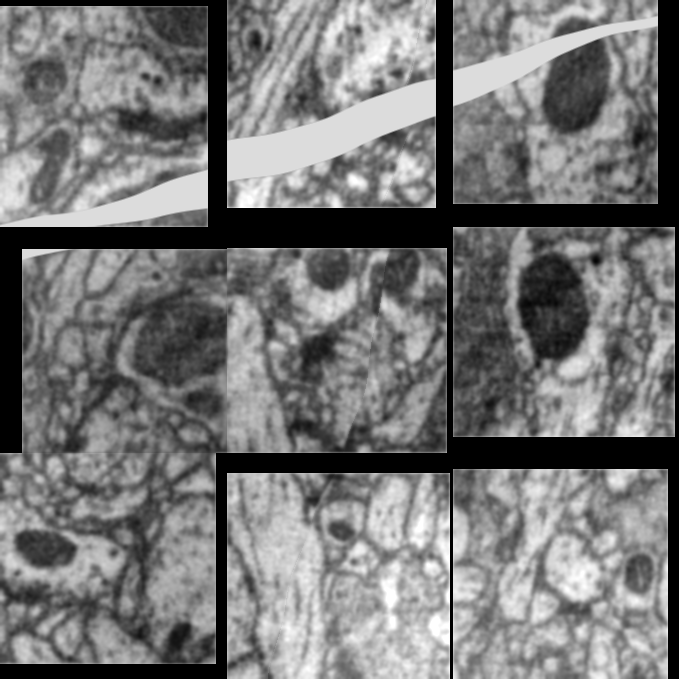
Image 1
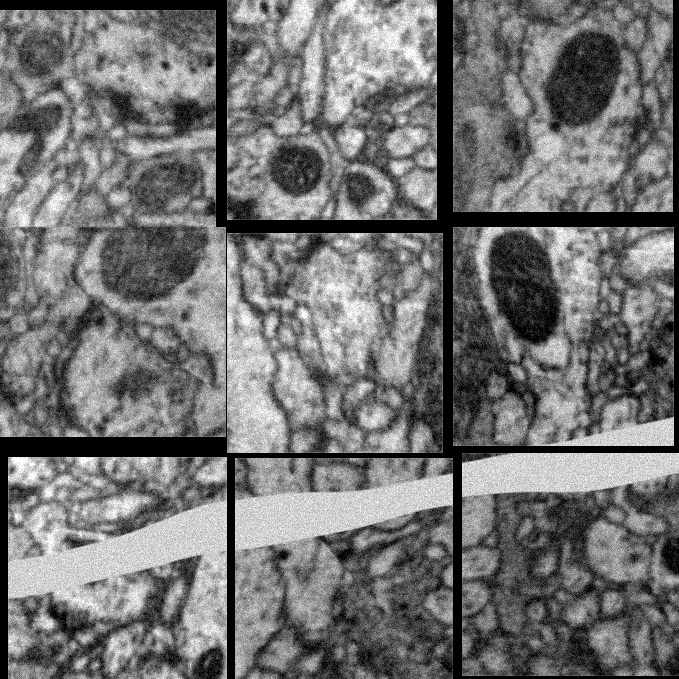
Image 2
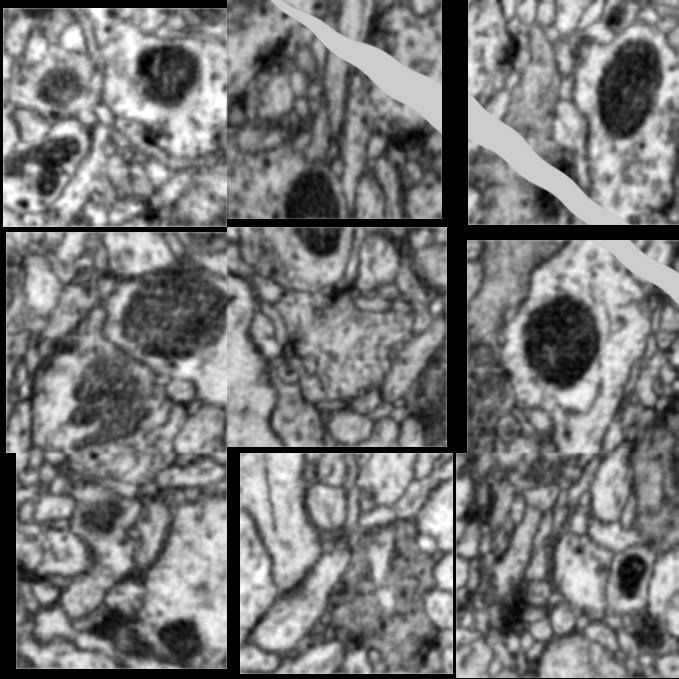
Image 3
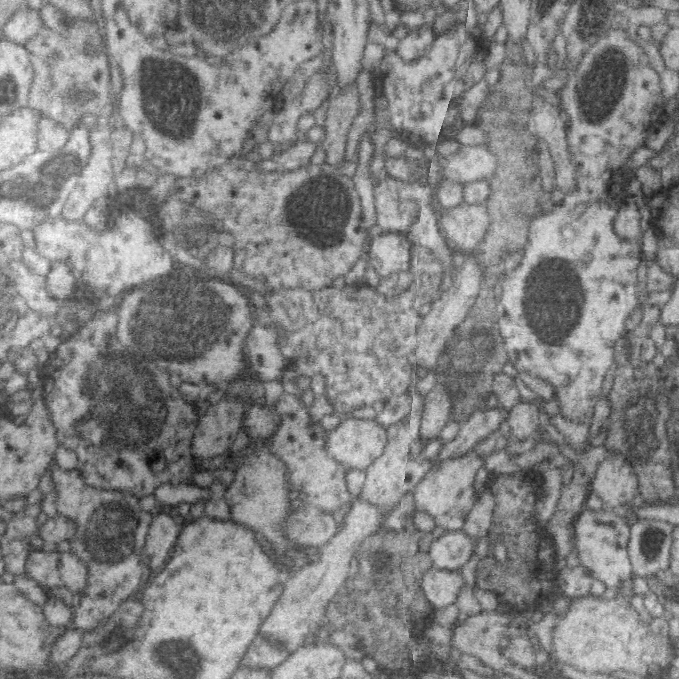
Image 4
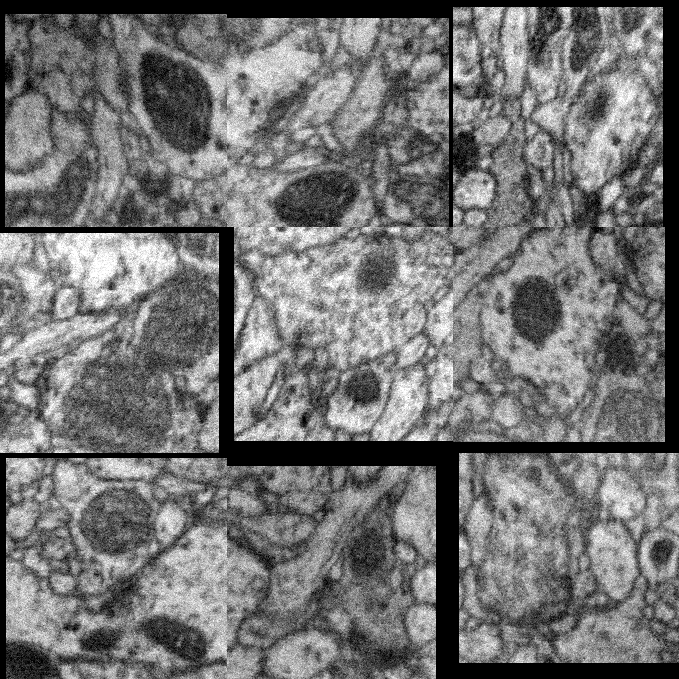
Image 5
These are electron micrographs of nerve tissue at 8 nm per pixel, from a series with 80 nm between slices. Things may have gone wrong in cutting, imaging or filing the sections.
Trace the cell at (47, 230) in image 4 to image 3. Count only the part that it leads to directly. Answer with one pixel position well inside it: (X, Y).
(137, 248)

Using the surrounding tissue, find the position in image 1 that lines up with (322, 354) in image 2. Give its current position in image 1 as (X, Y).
(334, 436)

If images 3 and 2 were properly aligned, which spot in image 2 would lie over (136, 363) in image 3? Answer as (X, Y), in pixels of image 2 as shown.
(127, 310)

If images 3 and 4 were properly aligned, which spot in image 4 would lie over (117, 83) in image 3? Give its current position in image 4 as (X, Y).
(126, 94)

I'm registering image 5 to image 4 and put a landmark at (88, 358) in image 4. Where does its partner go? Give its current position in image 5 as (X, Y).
(91, 368)

